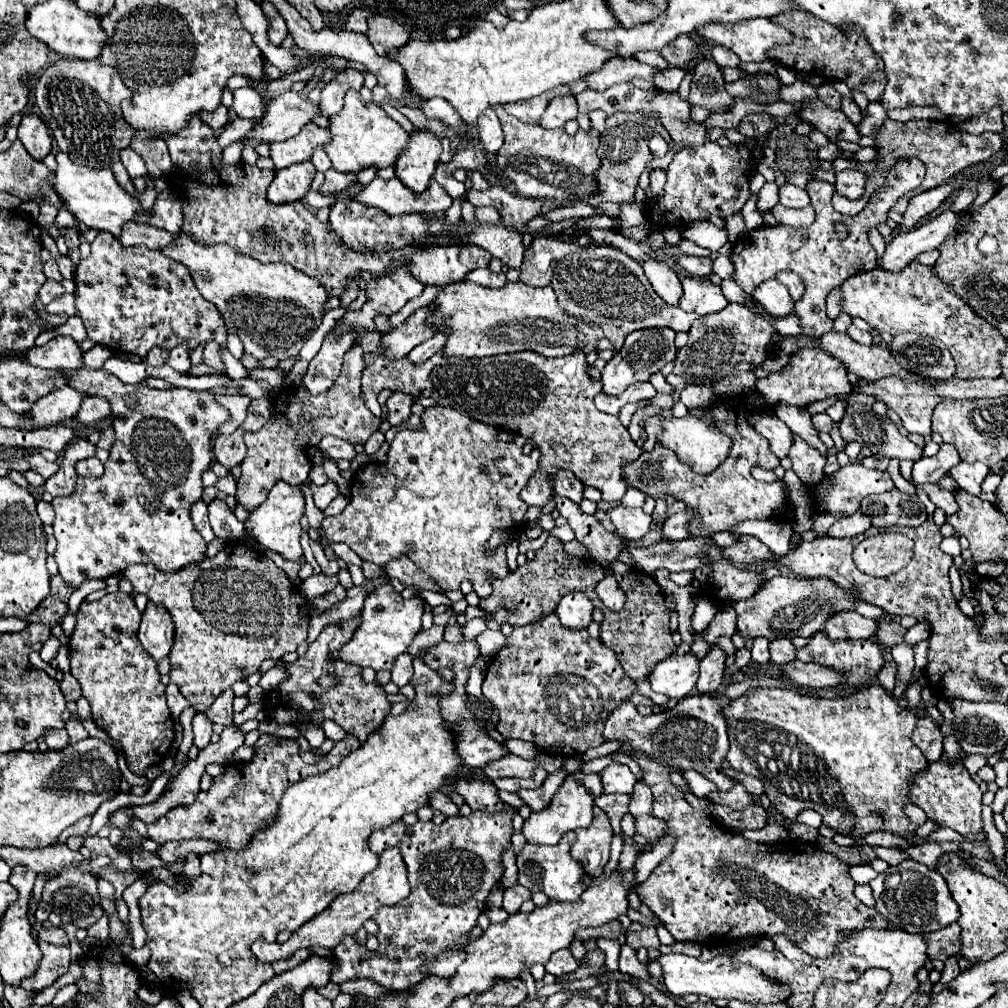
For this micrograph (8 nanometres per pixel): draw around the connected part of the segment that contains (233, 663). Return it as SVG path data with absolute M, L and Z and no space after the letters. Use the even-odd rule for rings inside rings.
M246 542L228 544L214 558L188 564L172 574L160 572L152 564L136 564L124 570L124 576L132 582L134 592L146 594L148 600L156 604L164 604L164 608L172 614L176 636L168 654L172 664L170 682L178 684L192 708L200 712L208 710L212 702L234 682L246 680L250 674L254 674L264 660L282 658L286 652L296 652L296 648L306 640L310 602L270 558L266 558L262 552L250 550Z

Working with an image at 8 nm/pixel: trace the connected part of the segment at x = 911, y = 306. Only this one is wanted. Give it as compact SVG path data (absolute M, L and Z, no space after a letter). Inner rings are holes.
M910 262L896 274L876 268L844 280L840 284L840 290L842 312L846 312L848 316L858 316L872 328L888 332L892 336L914 330L944 342L956 360L958 378L1000 376L996 358L1000 358L1000 350L1004 350L1006 338L988 322L984 322L974 310L970 310L966 302L960 302L960 298L956 298L956 294L952 294L952 290L948 290L944 282L936 278L930 266Z

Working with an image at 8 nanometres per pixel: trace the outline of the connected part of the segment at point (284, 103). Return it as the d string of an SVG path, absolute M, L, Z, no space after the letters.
M288 90L288 92L280 94L278 98L274 98L274 100L268 104L268 112L266 112L264 120L262 120L260 124L256 124L242 140L248 140L250 146L256 146L256 144L260 144L260 142L270 144L270 142L288 140L288 138L296 136L296 134L302 130L302 126L304 126L308 120L312 120L316 114L318 114L318 110L316 110L316 104L314 104L312 100L304 100L304 98L302 98L302 92L292 92L292 90Z

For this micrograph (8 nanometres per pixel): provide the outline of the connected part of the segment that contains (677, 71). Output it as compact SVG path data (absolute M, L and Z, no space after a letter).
M654 68L654 76L652 82L658 90L668 90L674 92L678 90L678 84L682 82L686 70L684 68L670 68L670 70L662 70L662 68Z

